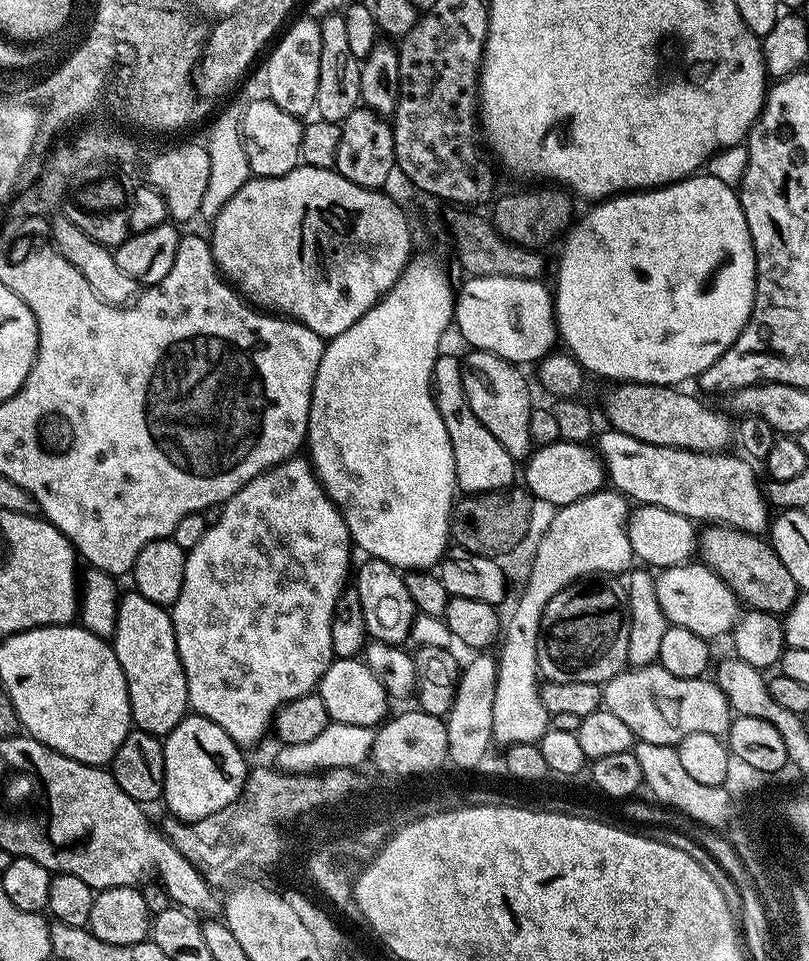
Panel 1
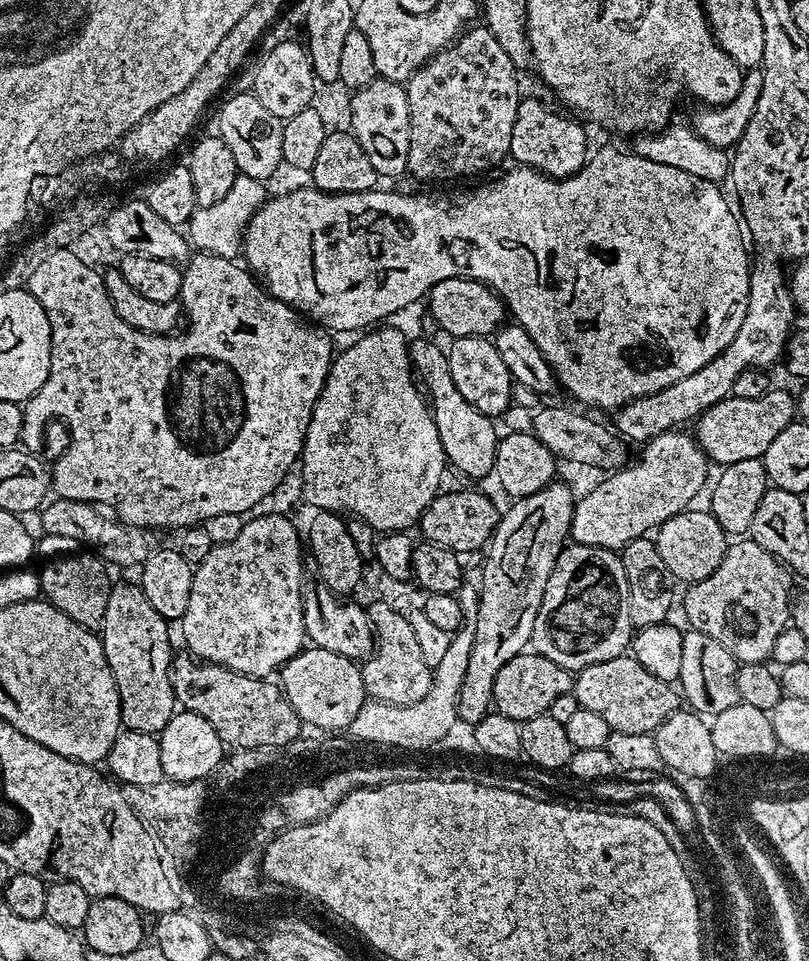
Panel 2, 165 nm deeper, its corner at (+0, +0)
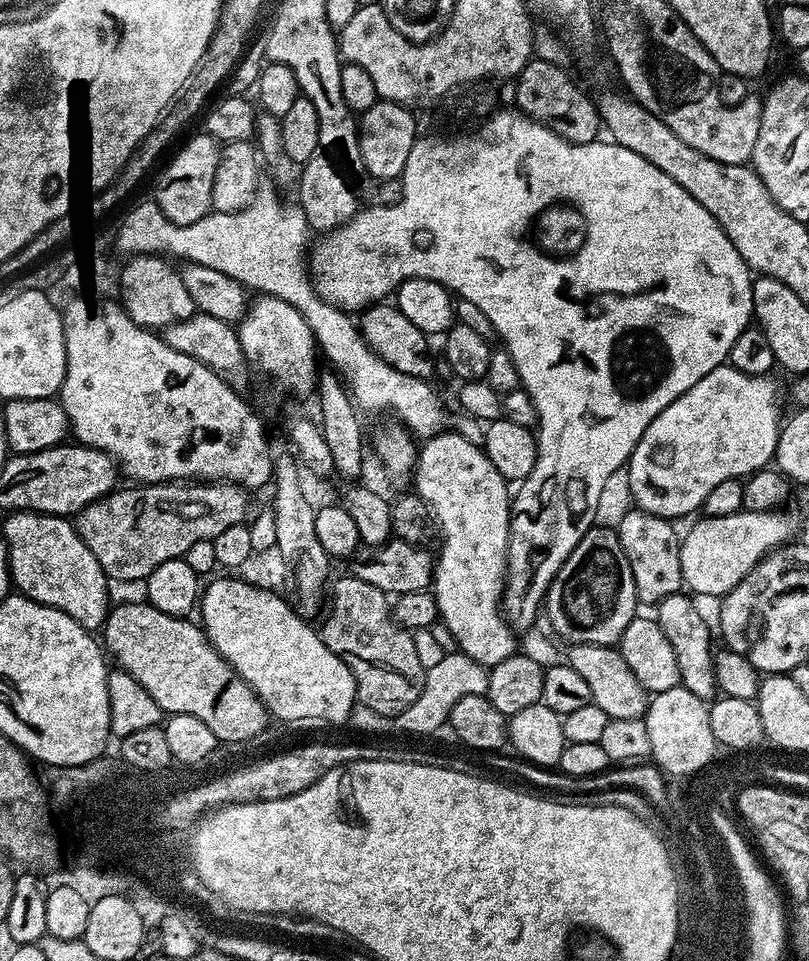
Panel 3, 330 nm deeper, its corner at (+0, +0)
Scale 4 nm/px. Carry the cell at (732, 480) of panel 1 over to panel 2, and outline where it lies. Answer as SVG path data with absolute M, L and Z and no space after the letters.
M548 404L534 412L532 432L542 442L542 446L549 448L553 456L561 461L589 464L592 468L608 468L604 470L619 470L629 463L629 445L609 425L608 428L572 408Z

